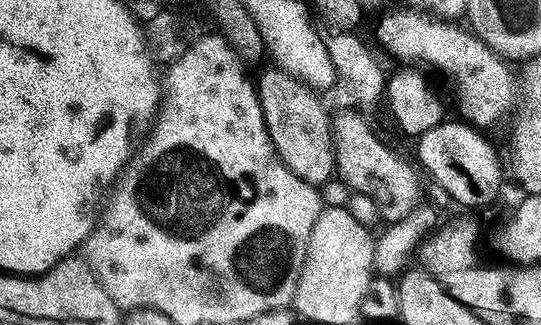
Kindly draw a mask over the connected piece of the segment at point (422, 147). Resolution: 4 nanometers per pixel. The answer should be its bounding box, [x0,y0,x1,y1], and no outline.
[416,119,503,205]

